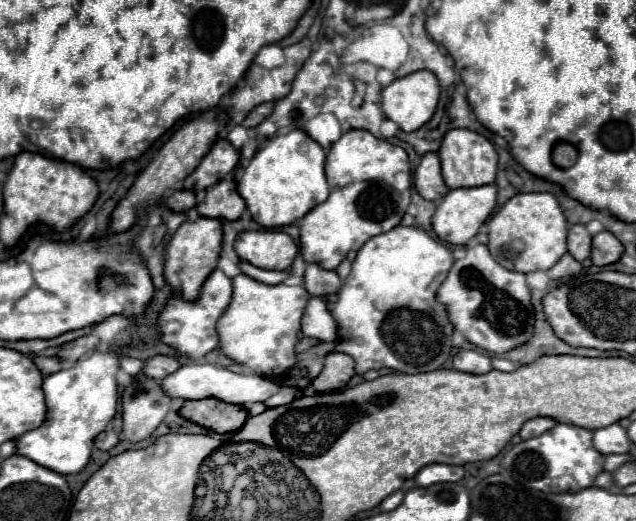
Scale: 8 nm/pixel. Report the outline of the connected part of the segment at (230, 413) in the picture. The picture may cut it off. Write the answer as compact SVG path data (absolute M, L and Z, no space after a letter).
M217 398L203 400L185 400L179 408L179 414L207 430L217 434L227 434L239 430L247 420L247 410L235 404L219 402Z

